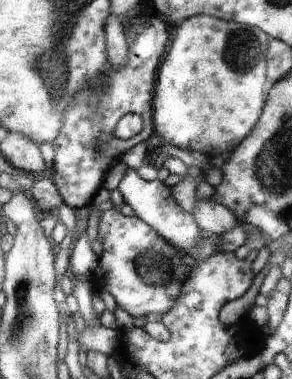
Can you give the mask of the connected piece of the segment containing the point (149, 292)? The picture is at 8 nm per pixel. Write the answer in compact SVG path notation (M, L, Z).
M104 188L95 197L94 205L101 212L98 227L98 240L102 241L103 253L100 256L100 267L88 278L96 291L110 290L116 297L120 307L128 311L130 315L136 317L147 317L150 313L160 313L164 315L174 305L176 298L179 297L183 285L187 281L191 269L213 250L213 247L220 242L221 248L228 252L235 252L238 247L246 244L246 233L238 233L240 224L234 226L223 236L208 237L200 239L197 245L190 252L179 252L173 248L167 240L163 238L150 224L136 216L126 216L112 201L112 193Z

